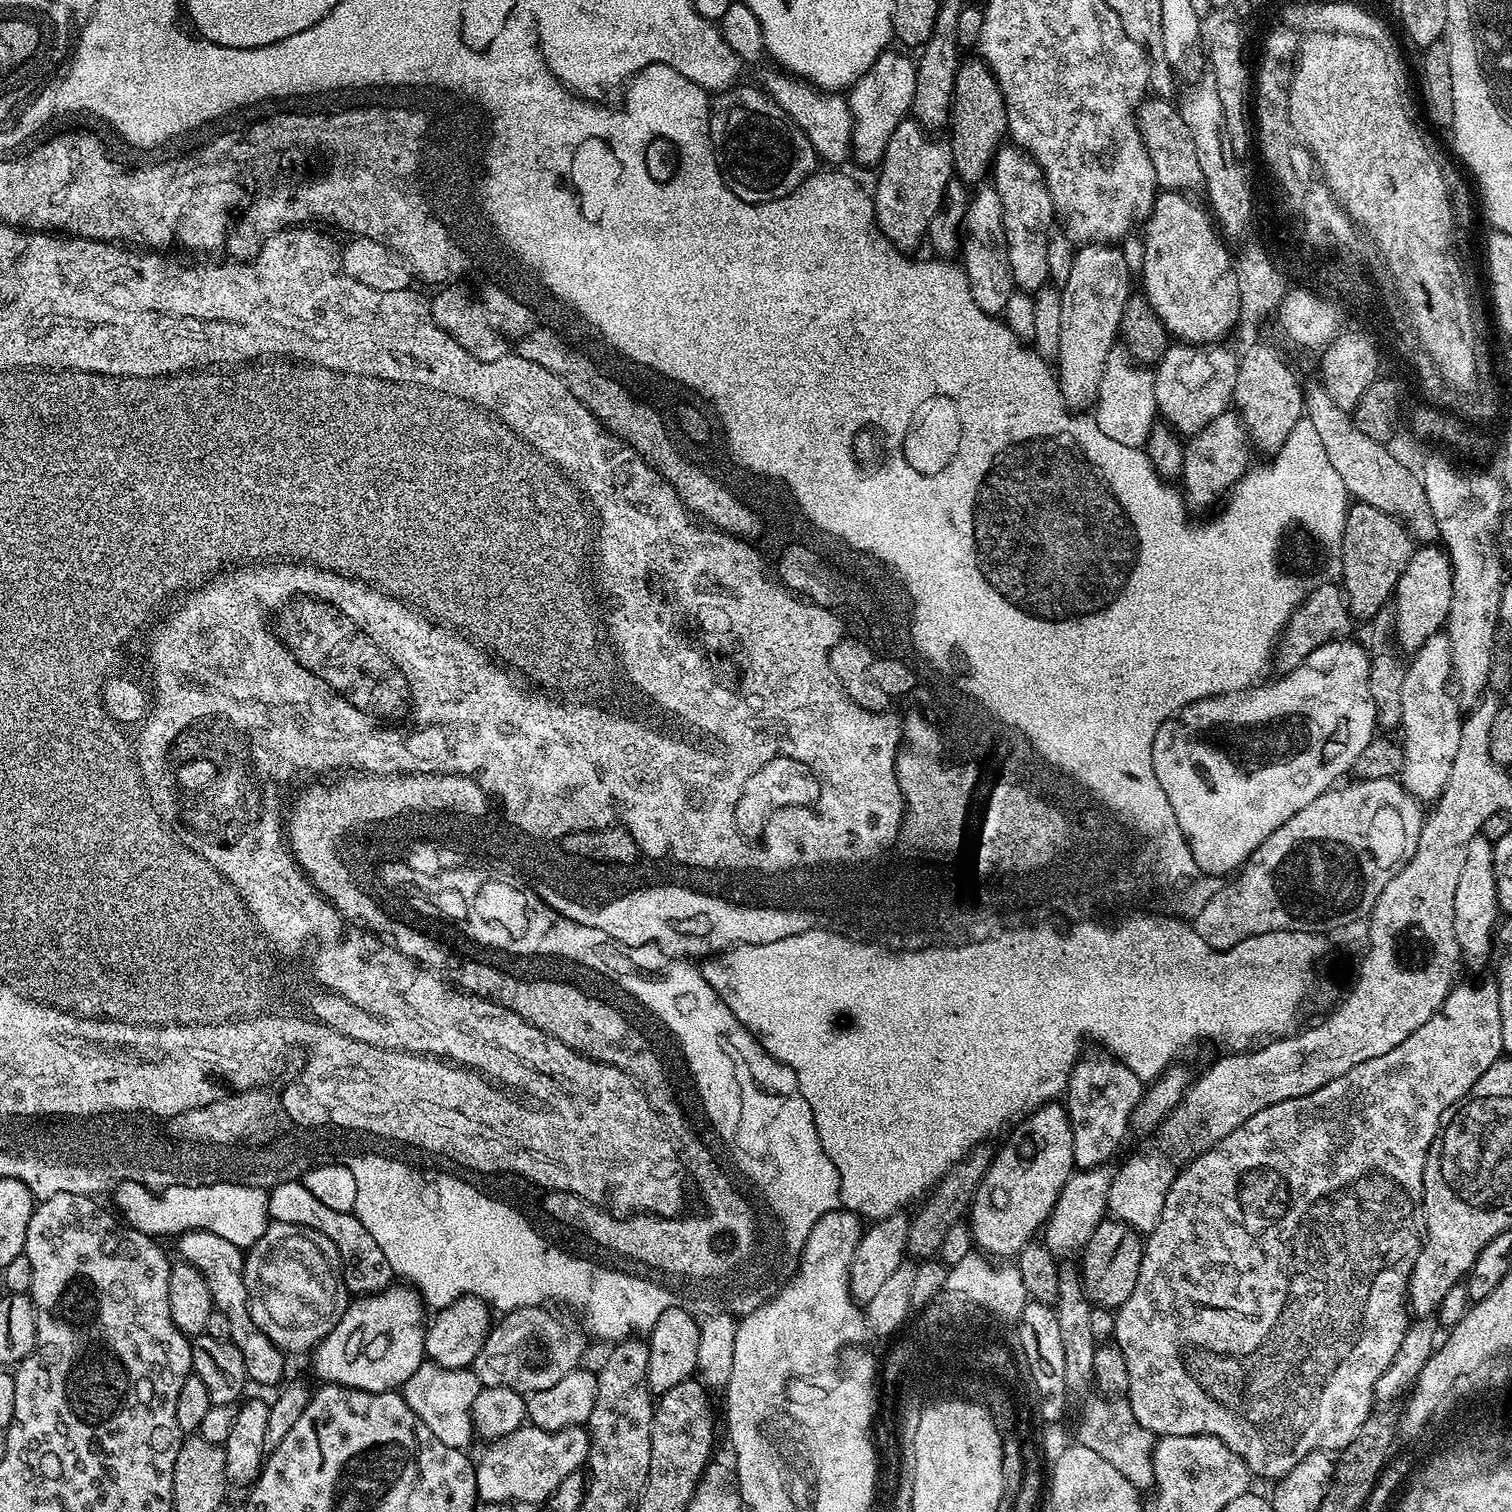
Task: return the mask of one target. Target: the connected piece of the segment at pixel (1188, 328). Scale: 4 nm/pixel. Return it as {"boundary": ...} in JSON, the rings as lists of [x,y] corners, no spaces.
{"boundary":[[[1169,190],[1157,195],[1152,214],[1146,221],[1148,229],[1142,232],[1145,244],[1142,292],[1169,337],[1186,344],[1215,344],[1223,341],[1223,336],[1236,323],[1241,323],[1240,281],[1236,276],[1234,257],[1228,253],[1225,237],[1218,231],[1209,209],[1195,204],[1190,196],[1183,191]]]}

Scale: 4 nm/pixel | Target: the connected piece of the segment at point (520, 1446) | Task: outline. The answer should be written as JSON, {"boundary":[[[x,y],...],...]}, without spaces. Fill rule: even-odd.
{"boundary":[[[523,1424],[517,1430],[500,1441],[486,1446],[480,1460],[476,1462],[476,1493],[483,1503],[526,1502],[528,1504],[545,1503],[570,1476],[587,1463],[591,1455],[591,1435],[581,1425],[566,1427],[560,1431],[546,1431],[533,1424]]]}

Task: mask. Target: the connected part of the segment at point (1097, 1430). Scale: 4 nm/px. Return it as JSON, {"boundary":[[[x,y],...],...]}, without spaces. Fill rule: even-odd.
{"boundary":[[[1120,1396],[1095,1397],[1080,1414],[1074,1436],[1075,1443],[1101,1455],[1118,1474],[1122,1474],[1132,1483],[1137,1483],[1140,1470],[1148,1472],[1152,1469],[1151,1454],[1155,1447],[1155,1433],[1142,1427],[1127,1399]],[[1104,1412],[1108,1412],[1108,1416],[1104,1416]]]}

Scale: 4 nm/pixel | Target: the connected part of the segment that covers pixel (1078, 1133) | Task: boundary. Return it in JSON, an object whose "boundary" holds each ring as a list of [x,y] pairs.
{"boundary":[[[1099,1051],[1093,1056],[1079,1057],[1078,1075],[1069,1083],[1066,1093],[1068,1118],[1074,1134],[1074,1158],[1080,1170],[1107,1165],[1107,1160],[1119,1154],[1132,1128],[1132,1115],[1146,1091],[1145,1081],[1140,1080],[1134,1070],[1107,1051]]]}

